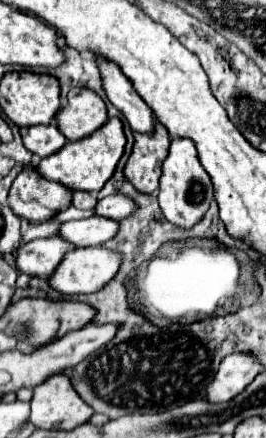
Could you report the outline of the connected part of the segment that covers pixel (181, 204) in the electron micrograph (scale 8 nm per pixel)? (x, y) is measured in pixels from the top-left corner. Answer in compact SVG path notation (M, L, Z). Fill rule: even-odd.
M175 138L169 146L169 154L161 168L163 168L163 172L159 178L159 192L157 192L161 210L169 222L183 226L183 228L191 228L193 224L197 224L203 218L203 214L209 208L209 202L213 200L211 176L201 166L193 140Z

